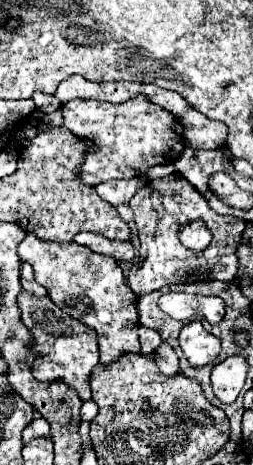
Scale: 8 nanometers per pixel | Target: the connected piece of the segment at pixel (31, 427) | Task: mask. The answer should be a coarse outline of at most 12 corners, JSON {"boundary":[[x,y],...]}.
{"boundary":[[31,421],[23,431],[23,443],[51,437],[47,421]]}

